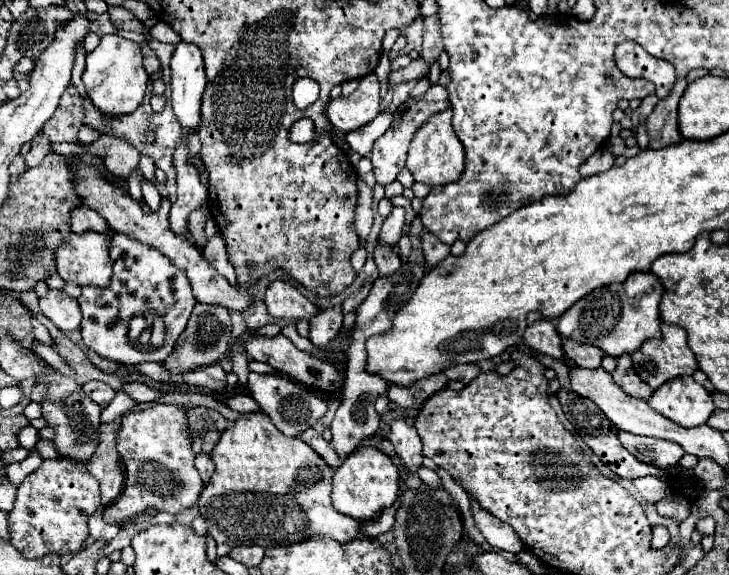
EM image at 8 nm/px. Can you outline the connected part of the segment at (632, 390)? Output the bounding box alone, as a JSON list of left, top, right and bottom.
[612,355,652,401]

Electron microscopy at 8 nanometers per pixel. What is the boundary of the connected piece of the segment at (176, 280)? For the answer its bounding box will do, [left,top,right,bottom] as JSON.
[78,233,196,365]

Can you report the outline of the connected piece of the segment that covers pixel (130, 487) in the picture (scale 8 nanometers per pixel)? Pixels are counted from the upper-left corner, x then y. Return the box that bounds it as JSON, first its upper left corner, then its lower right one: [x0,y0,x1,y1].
[104,403,202,523]

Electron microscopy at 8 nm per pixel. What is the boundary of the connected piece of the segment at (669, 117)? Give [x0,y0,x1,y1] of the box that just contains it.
[646,79,688,149]

